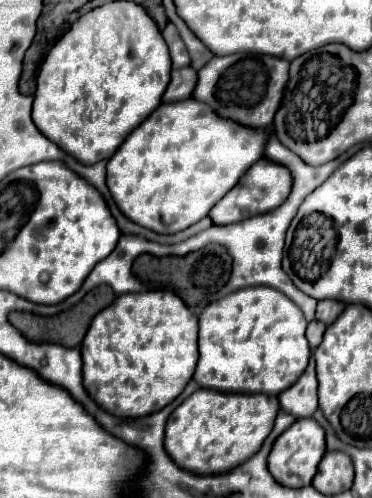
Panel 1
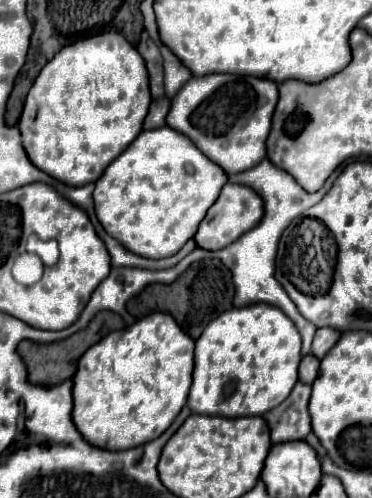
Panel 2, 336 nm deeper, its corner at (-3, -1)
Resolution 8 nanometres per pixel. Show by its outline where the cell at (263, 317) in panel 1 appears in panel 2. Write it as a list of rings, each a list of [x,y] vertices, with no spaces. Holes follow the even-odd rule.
[[[256,303],[224,311],[206,325],[196,341],[194,381],[188,407],[198,415],[220,415],[230,419],[264,415],[290,395],[298,381],[300,359],[300,335],[294,323],[274,305]],[[230,381],[236,381],[236,391],[224,397],[224,387]]]

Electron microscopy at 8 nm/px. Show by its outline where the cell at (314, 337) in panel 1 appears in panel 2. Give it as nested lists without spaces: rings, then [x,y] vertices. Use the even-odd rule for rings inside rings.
[[[306,355],[306,357],[300,361],[300,373],[298,373],[300,383],[312,385],[314,379],[316,379],[316,375],[318,375],[318,365],[320,365],[320,361],[318,361],[314,355]]]

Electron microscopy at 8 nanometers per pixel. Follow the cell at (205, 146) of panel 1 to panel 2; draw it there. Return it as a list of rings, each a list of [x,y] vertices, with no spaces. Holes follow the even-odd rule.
[[[170,127],[142,131],[96,181],[94,211],[104,231],[112,235],[122,247],[146,259],[164,259],[176,255],[184,243],[194,237],[200,221],[218,199],[218,193],[226,181],[226,173],[208,161],[206,155],[202,155],[196,145],[182,133]]]

